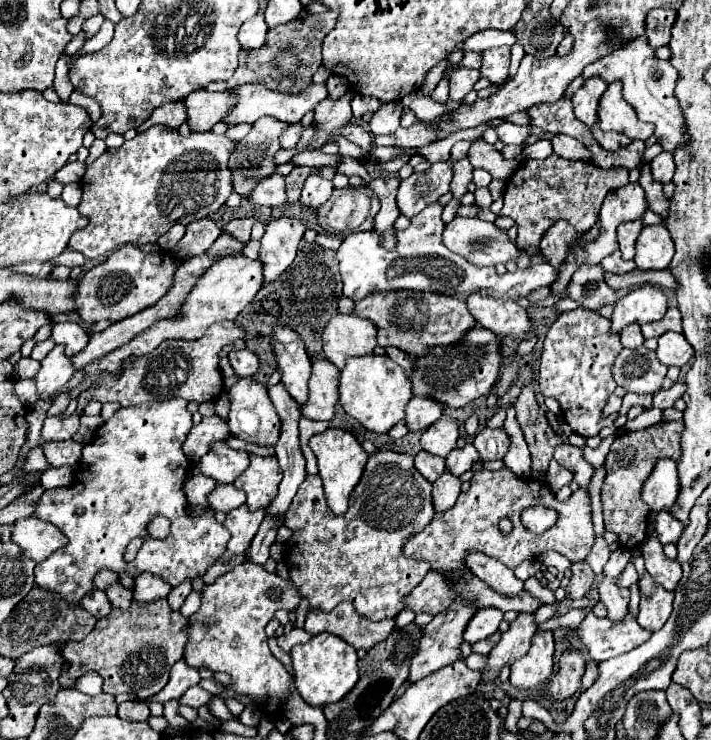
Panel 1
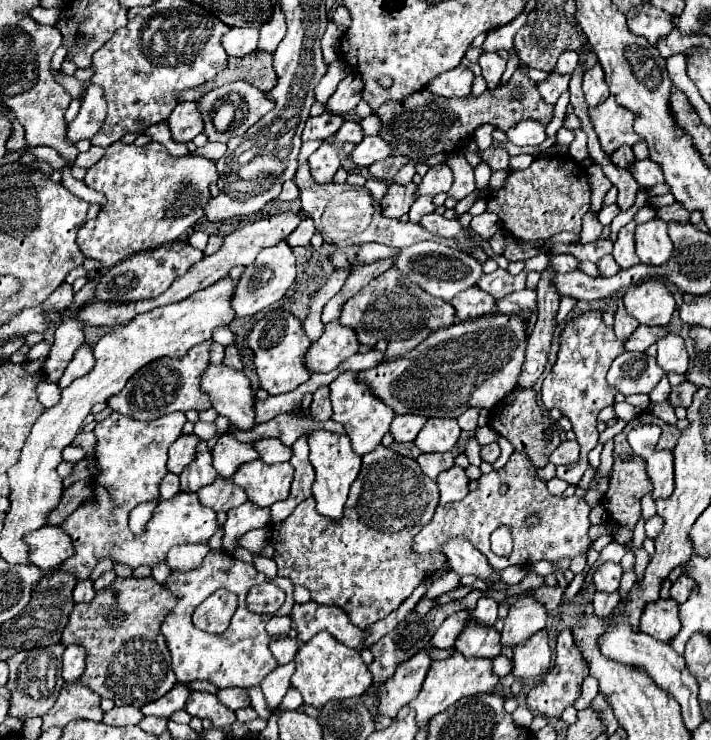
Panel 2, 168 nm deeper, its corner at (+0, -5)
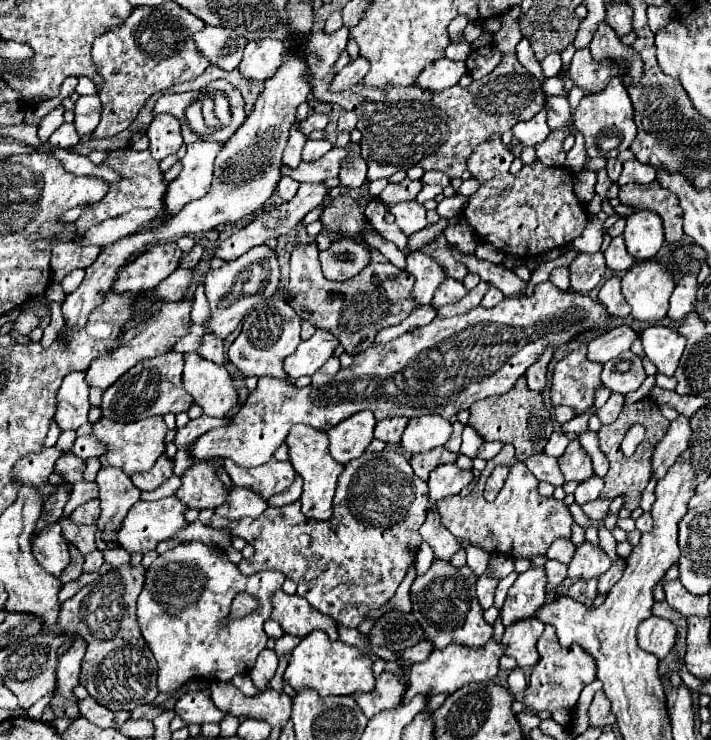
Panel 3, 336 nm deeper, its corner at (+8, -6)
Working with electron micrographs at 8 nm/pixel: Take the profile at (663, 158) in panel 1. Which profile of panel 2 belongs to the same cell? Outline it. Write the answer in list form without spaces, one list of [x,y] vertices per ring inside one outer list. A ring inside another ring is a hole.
[[[649,158],[647,160],[637,160],[633,164],[631,172],[633,172],[633,178],[637,180],[639,186],[653,186],[657,182],[665,182],[665,178],[661,174],[661,168],[655,162],[651,162]]]

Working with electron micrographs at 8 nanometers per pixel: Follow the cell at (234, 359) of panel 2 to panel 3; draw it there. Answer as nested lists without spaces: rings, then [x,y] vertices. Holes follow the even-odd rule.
[[[207,333],[207,335],[203,337],[203,345],[201,345],[201,349],[199,349],[197,353],[199,353],[201,357],[217,363],[217,365],[223,365],[223,361],[225,361],[225,351],[223,351],[223,347],[225,347],[225,341],[223,341],[223,339]]]

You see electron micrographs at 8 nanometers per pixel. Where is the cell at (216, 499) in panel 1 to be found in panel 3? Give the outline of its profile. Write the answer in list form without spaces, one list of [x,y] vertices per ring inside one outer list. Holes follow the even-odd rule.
[[[197,461],[193,471],[187,471],[181,481],[175,497],[191,509],[217,509],[229,497],[229,489],[215,475],[215,465],[207,461]]]

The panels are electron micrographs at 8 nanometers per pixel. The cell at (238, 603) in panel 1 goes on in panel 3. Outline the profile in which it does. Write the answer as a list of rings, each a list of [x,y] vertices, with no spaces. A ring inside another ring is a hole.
[[[201,541],[181,543],[159,555],[147,569],[145,587],[137,599],[141,633],[159,663],[159,691],[175,691],[191,679],[231,681],[239,673],[249,673],[257,655],[267,645],[263,623],[271,617],[271,599],[273,593],[281,589],[283,581],[285,575],[279,571],[261,571],[245,577],[223,549],[207,547]],[[239,591],[259,595],[261,609],[217,629],[217,621],[229,615],[233,595]]]

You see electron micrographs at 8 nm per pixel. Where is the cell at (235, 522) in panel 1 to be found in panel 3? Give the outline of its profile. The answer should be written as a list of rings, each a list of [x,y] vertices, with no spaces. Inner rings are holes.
[[[233,487],[229,499],[215,509],[215,515],[225,517],[229,521],[239,521],[243,517],[259,517],[265,509],[267,509],[265,499],[261,499],[259,495],[253,495],[253,491]]]

